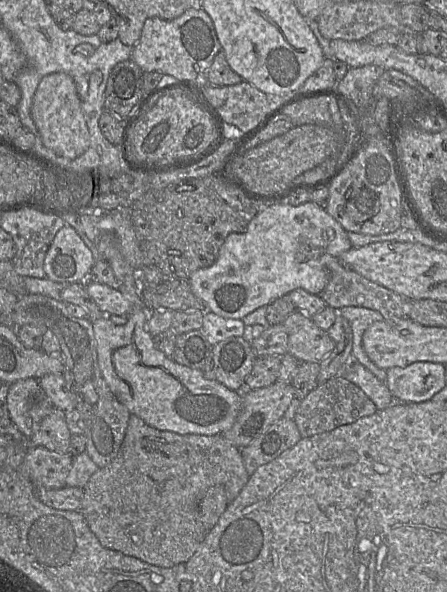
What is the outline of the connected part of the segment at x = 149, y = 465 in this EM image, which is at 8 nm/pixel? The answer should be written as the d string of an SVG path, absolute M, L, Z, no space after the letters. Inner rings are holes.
M131 414L117 455L108 465L99 468L84 486L80 512L104 547L155 566L170 568L186 563L209 532L202 524L198 512L199 502L207 490L213 486L222 486L229 504L238 496L249 477L241 449L222 435L206 436L162 431Z

